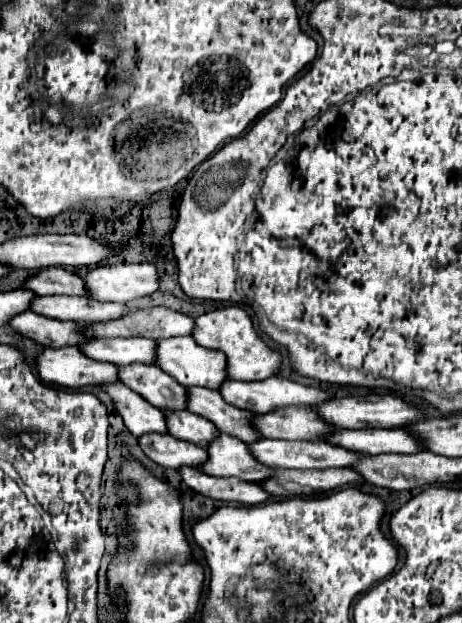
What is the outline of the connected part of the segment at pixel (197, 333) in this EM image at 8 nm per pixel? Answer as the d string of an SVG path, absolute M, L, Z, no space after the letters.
M228 306L228 308L218 308L212 312L206 312L196 318L194 324L194 336L192 336L200 346L206 346L210 350L220 350L226 354L226 372L230 380L264 380L268 376L274 376L280 366L280 354L270 350L256 334L250 316L238 308L238 306Z

